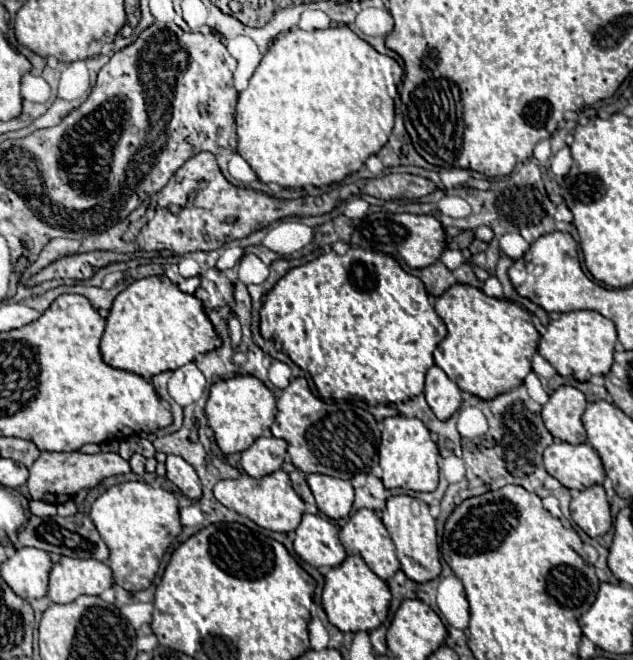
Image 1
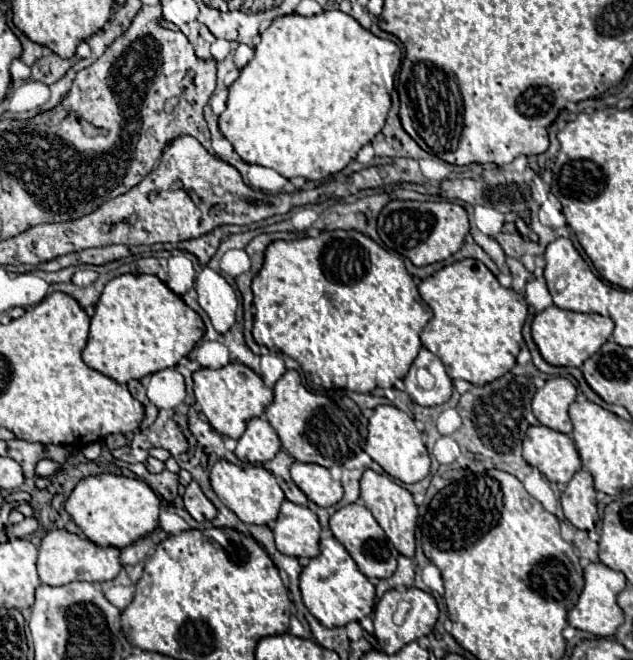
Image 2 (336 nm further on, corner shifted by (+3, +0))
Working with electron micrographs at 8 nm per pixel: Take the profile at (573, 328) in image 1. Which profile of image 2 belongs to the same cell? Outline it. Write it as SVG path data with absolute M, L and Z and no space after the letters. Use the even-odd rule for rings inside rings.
M549 306L543 312L537 312L531 324L533 340L541 352L541 356L553 364L553 366L577 366L593 356L613 334L613 320L603 318L601 314L581 314L581 312L571 312L563 310L557 306Z

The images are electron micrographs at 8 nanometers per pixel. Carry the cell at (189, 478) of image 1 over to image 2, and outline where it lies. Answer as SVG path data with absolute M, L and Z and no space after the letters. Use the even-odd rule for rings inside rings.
M191 482L183 496L185 510L197 520L197 522L211 522L217 516L217 508L209 502L209 498L197 488L197 482Z

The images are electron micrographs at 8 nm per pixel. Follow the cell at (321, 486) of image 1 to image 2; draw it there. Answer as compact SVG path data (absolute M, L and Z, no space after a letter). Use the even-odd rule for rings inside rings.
M293 462L291 478L317 506L333 506L343 496L341 482L333 480L329 470L319 464Z

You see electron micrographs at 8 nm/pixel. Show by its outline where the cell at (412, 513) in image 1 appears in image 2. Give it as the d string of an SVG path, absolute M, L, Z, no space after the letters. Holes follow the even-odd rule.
M367 468L361 476L361 500L371 510L379 526L385 530L393 546L403 556L411 558L415 554L415 520L417 520L417 506L413 502L413 496L403 486L399 486L395 480L391 480L387 474L377 474Z

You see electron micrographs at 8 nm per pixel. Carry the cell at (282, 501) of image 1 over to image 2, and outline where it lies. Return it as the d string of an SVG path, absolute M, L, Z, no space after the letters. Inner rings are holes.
M219 460L213 466L209 480L217 498L229 510L233 510L239 516L239 520L245 524L271 524L279 514L281 502L285 500L285 494L279 488L275 476L263 466L237 466L227 460Z

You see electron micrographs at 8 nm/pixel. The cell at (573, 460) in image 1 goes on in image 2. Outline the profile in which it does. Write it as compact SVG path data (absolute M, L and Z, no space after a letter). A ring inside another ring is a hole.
M529 426L523 440L523 458L527 464L539 468L547 480L567 484L581 468L581 460L573 440L567 434L547 426Z

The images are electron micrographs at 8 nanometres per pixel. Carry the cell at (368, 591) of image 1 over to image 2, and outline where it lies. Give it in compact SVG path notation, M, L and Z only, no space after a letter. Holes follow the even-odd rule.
M325 538L319 542L319 556L311 558L311 562L303 568L299 576L299 588L307 610L325 628L345 626L353 620L359 622L369 616L375 606L375 586L367 580L365 574L359 572L349 552L335 538Z

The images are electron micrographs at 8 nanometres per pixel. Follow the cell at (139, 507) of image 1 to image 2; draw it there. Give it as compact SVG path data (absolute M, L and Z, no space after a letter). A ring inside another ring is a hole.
M99 474L81 478L65 502L67 514L83 534L99 546L129 546L159 526L159 498L137 478Z

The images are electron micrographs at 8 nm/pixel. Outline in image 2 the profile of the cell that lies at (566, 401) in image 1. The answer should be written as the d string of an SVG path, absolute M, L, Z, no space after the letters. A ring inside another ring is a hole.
M549 378L545 386L539 388L533 396L533 414L543 426L563 434L571 434L573 426L567 408L575 400L575 396L577 390L567 378Z

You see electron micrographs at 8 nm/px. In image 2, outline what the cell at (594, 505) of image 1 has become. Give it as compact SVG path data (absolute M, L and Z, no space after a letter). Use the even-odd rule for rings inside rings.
M577 470L561 492L561 506L565 498L565 518L579 530L593 530L599 518L593 478L587 470Z

